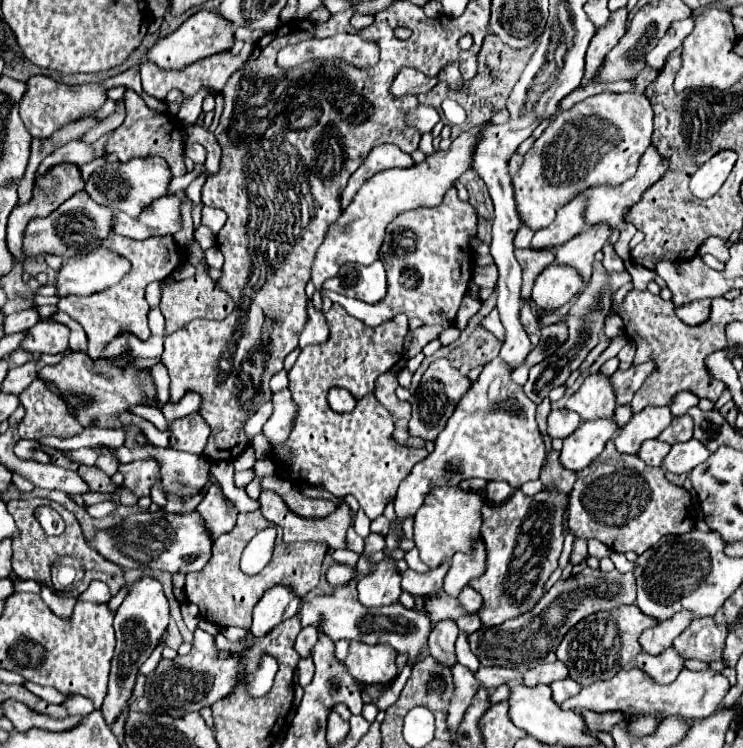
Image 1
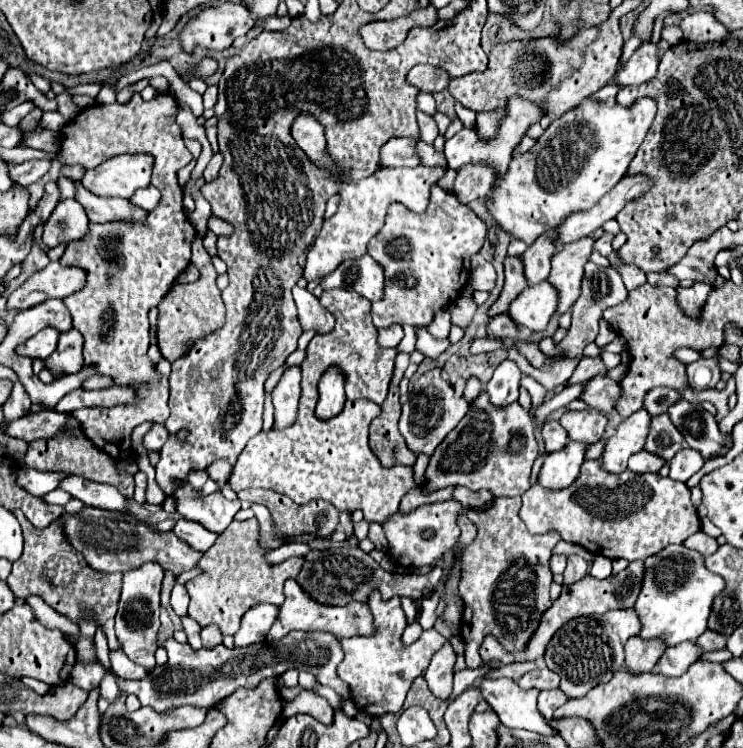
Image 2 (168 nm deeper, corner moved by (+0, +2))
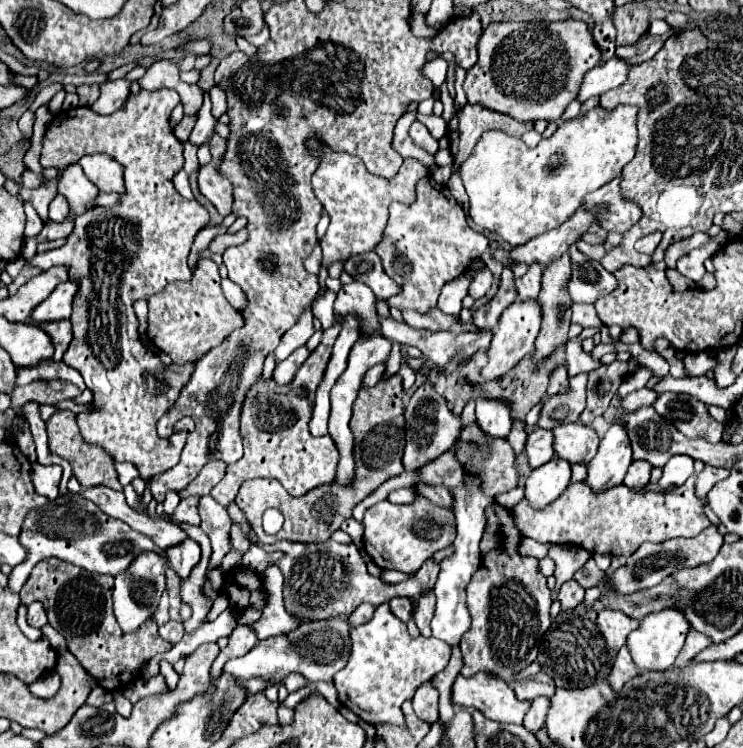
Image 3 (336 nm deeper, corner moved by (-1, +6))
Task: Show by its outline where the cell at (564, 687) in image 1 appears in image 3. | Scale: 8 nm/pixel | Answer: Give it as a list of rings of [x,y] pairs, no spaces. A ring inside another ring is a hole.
[[[540,696],[540,698],[532,700],[532,706],[530,706],[530,710],[526,712],[526,718],[524,718],[524,728],[530,730],[530,732],[538,732],[544,726],[546,710],[548,710],[548,700],[546,698]]]

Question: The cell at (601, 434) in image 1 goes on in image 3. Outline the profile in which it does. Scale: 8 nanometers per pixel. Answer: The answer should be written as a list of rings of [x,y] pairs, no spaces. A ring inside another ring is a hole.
[[[552,458],[540,470],[532,470],[526,478],[524,490],[528,504],[538,510],[554,502],[570,484],[570,466],[562,458]]]

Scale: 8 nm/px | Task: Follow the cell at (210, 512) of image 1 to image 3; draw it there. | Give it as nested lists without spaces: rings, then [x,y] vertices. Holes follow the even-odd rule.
[[[188,538],[182,544],[168,548],[166,558],[170,562],[170,568],[184,580],[190,576],[192,568],[200,562],[200,546],[192,538]]]

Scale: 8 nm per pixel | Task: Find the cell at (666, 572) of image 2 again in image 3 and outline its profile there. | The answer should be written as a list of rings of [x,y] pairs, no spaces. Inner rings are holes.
[[[662,610],[658,614],[648,614],[644,620],[640,620],[638,630],[634,630],[626,642],[636,668],[640,672],[646,672],[646,670],[664,672],[668,668],[672,668],[688,630],[690,630],[690,624],[680,610]]]

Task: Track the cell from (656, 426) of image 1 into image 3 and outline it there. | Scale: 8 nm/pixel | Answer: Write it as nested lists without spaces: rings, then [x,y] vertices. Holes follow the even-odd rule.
[[[612,424],[606,436],[600,440],[598,452],[592,462],[586,464],[586,482],[592,490],[608,490],[622,484],[628,466],[632,464],[632,448],[622,424]]]

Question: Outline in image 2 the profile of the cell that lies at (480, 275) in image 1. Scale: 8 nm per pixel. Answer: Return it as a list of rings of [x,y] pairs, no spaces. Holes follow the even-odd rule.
[[[479,253],[471,257],[469,269],[469,284],[473,290],[491,292],[495,287],[497,274],[495,268],[489,264]]]

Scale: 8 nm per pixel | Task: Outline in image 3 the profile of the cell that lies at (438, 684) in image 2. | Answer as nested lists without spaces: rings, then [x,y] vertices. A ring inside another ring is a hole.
[[[424,682],[416,690],[416,694],[412,698],[412,706],[420,720],[434,724],[438,720],[438,690],[432,688],[430,682]]]

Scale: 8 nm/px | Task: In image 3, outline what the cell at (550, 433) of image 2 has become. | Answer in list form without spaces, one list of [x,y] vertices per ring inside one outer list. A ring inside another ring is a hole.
[[[534,428],[526,438],[526,456],[528,456],[528,466],[532,470],[540,468],[548,460],[552,460],[554,458],[552,432],[542,430],[542,428]]]

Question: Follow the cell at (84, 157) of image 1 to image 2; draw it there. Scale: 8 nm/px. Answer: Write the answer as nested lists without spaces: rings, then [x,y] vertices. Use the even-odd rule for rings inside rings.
[[[43,158],[43,160],[29,160],[29,162],[23,162],[19,166],[11,166],[9,168],[9,176],[11,180],[23,184],[23,186],[29,186],[37,180],[41,180],[49,168],[51,168],[53,160],[51,158]]]

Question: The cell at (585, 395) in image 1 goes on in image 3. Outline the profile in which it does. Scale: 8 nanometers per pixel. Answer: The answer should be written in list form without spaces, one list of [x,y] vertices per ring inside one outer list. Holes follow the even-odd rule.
[[[564,424],[552,430],[554,456],[568,460],[570,464],[586,464],[594,458],[598,448],[598,434],[582,424]]]

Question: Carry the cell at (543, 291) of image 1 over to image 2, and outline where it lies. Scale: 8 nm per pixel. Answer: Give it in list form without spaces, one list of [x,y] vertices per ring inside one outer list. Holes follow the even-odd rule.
[[[539,282],[539,286],[525,288],[519,298],[509,306],[509,316],[531,332],[543,330],[549,318],[555,314],[557,294],[551,282]]]

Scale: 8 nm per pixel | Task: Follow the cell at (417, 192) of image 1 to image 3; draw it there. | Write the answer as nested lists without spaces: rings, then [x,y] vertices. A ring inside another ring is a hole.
[[[322,150],[320,158],[322,158],[320,166],[312,176],[312,190],[330,216],[328,230],[320,240],[322,250],[324,250],[322,264],[326,264],[326,266],[330,266],[338,260],[346,260],[352,254],[374,250],[374,246],[384,236],[390,202],[392,200],[412,202],[418,180],[428,176],[428,168],[414,158],[404,160],[402,168],[398,170],[398,174],[392,180],[384,180],[384,178],[368,174],[368,170],[360,162],[360,158],[346,154],[346,152]]]

